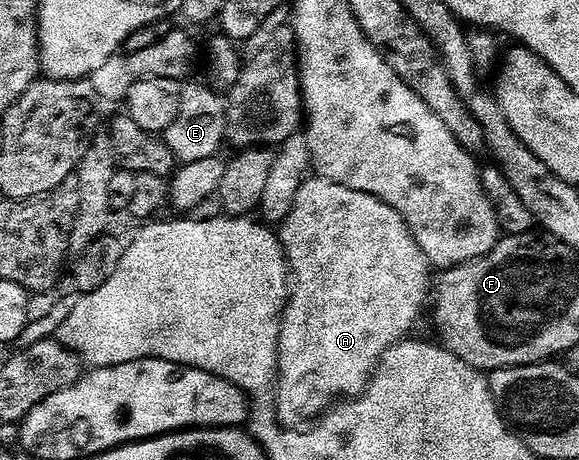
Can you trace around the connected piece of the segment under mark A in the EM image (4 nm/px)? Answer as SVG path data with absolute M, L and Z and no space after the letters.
M308 178L297 190L293 210L289 210L281 225L281 247L293 277L293 291L279 325L275 405L283 412L283 424L288 425L298 422L299 416L310 416L314 421L319 408L332 407L331 396L339 396L339 392L359 392L359 384L367 386L363 376L367 376L367 368L375 364L375 356L379 356L395 336L411 332L418 322L423 303L429 300L427 283L433 268L411 228L393 206L322 178Z

